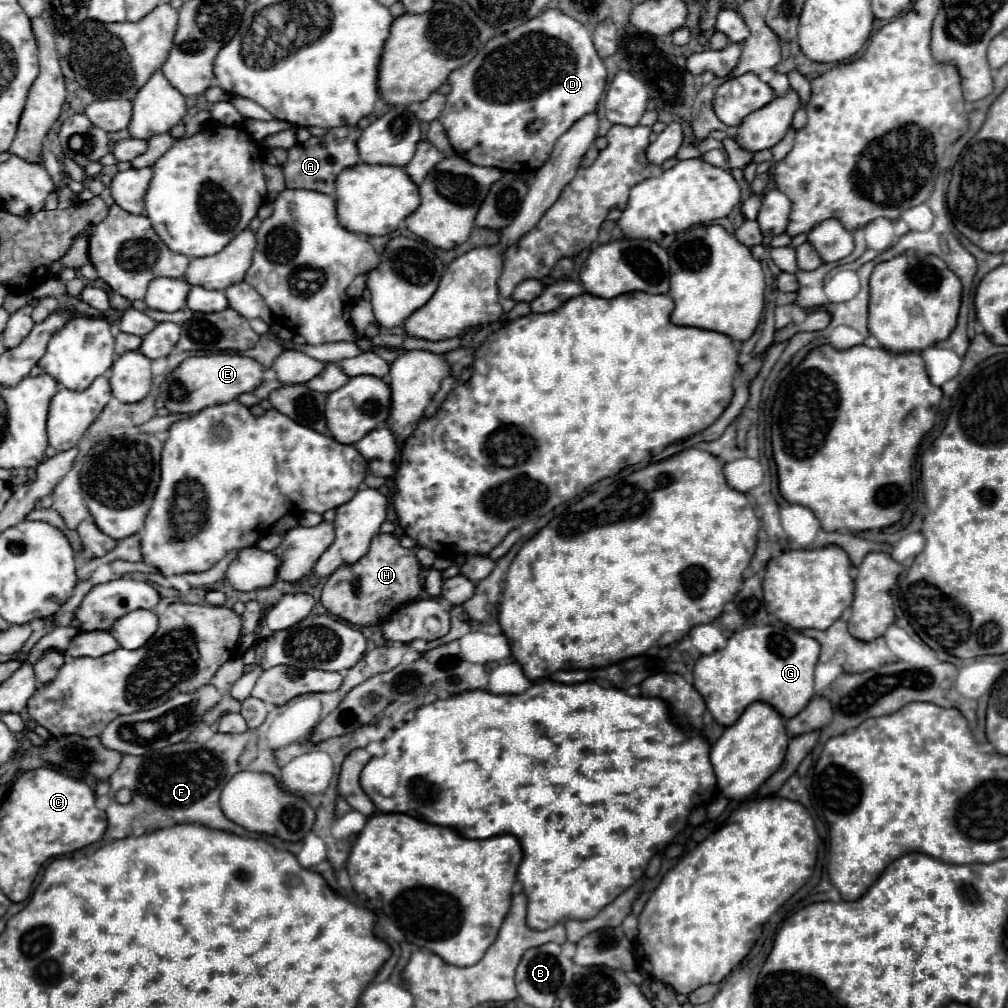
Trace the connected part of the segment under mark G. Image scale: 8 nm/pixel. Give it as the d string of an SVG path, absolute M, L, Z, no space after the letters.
M744 626L736 630L726 648L700 656L694 666L694 688L702 694L710 714L722 726L732 726L752 702L772 704L784 718L792 718L814 696L814 668L820 644L786 626Z

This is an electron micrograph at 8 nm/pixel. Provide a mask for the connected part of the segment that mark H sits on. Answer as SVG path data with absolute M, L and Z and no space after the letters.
M378 534L368 554L364 554L356 564L338 568L324 584L322 604L334 616L354 624L354 626L376 626L382 624L392 610L398 606L412 602L422 586L420 586L420 564L416 560L416 552L410 548L402 548L394 534Z

